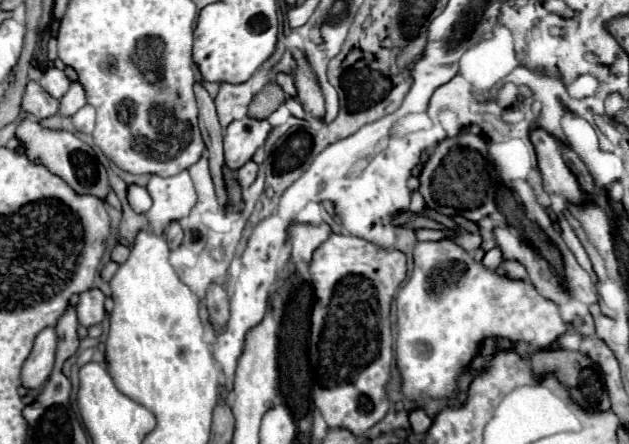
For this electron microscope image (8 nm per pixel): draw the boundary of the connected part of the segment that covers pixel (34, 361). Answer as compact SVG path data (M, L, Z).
M45 328L37 334L33 350L23 364L21 382L25 388L39 388L51 374L57 350L57 336L53 328Z

